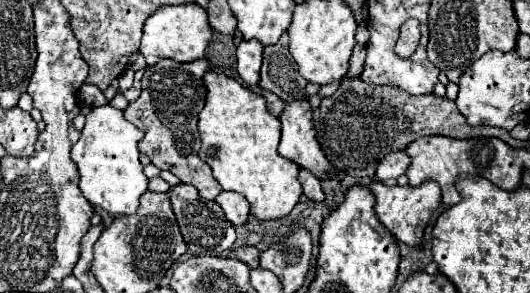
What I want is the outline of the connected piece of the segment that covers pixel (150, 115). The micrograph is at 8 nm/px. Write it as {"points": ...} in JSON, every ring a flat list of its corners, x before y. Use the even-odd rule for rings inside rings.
{"points":[[170,58,160,60,156,66,148,66,142,78,140,96,128,104,124,116,138,128,144,130,144,138,138,142,140,152,148,154,150,162,160,170,170,170,184,184,198,188,200,198,214,200,222,192,220,184,212,176,212,170,204,160,198,158,200,134,198,134,198,114,206,102,204,74,210,70,208,60,194,60,188,64,174,62]]}

